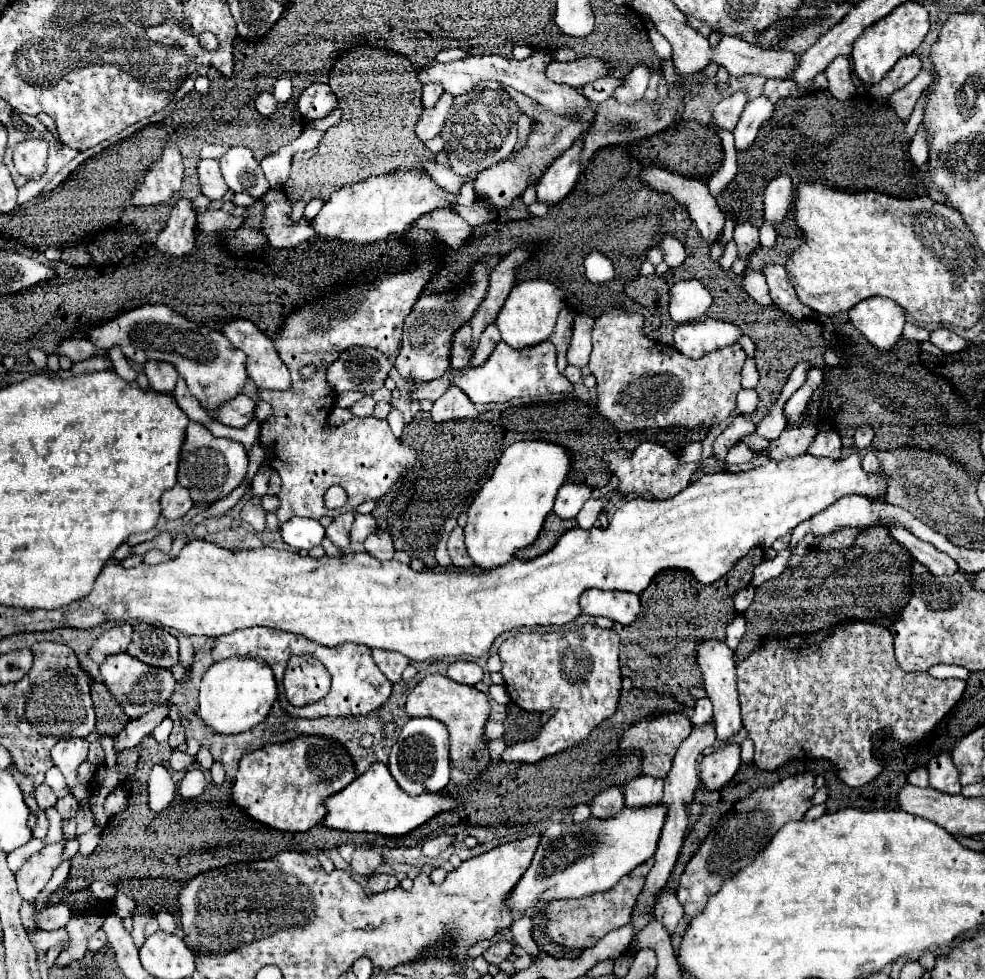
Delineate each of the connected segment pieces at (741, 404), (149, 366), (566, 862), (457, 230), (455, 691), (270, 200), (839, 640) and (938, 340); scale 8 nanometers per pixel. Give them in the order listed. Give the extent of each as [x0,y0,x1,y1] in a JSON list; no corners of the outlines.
[[738,390,758,416],[144,362,178,394],[506,804,664,914],[414,206,474,250],[406,674,490,770],[262,190,316,248],[738,622,964,788],[930,328,966,352]]

